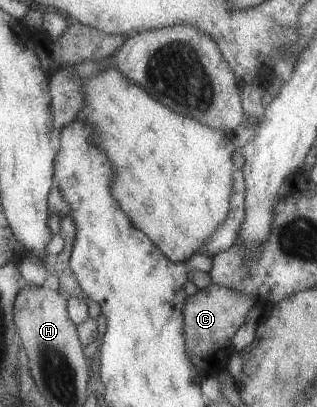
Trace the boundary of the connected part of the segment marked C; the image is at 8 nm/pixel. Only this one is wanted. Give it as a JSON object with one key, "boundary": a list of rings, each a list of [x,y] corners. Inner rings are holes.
{"boundary":[[[212,283],[199,289],[192,296],[186,296],[182,308],[186,353],[200,377],[215,376],[226,369],[227,360],[232,352],[230,339],[236,329],[244,323],[246,313],[252,307],[252,303],[246,295],[242,295],[239,291]]]}

